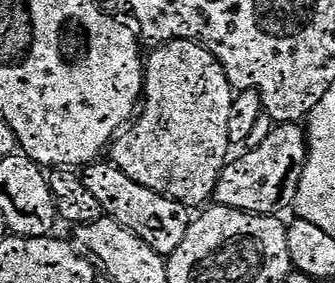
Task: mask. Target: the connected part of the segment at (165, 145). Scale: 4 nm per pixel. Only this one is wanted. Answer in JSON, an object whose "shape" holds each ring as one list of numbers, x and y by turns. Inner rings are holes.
{"shape":[[178,40,171,42,167,47,159,48,151,54,152,66,149,67,148,73,143,74,144,92,142,94,142,108,139,110,138,116,115,138,111,144,110,161,116,165,134,184,138,184,142,189,149,189,155,193,160,193,163,197,168,197,172,201,180,201,182,205,193,207,200,205,203,201,211,202,215,185,219,181,220,173,223,171,226,162,229,160,228,145,230,146,230,134,232,131,232,103,234,100,234,90,231,81,227,76,219,75,216,77,216,69,218,73,218,62,216,56,208,50,203,44,193,43,190,41]]}

